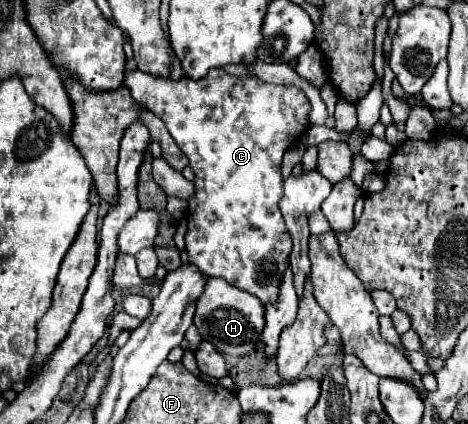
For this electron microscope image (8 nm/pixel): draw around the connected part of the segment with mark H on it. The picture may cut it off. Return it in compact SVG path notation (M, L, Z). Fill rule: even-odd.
M209 279L205 285L203 295L199 297L199 305L193 319L195 327L199 329L199 335L213 343L215 349L223 355L245 355L249 353L261 337L265 319L263 319L263 305L257 301L257 297L229 285L221 279Z

